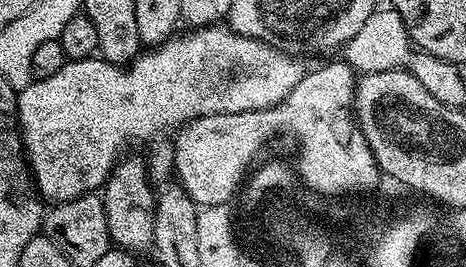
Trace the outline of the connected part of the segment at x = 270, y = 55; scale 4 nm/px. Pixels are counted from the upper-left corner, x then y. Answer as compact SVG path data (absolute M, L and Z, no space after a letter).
M221 22L206 24L204 28L195 28L186 31L186 33L186 36L174 34L165 43L142 51L137 59L130 60L127 66L112 64L100 58L69 60L63 66L63 70L59 70L56 74L51 74L51 78L32 79L27 87L17 92L17 122L21 129L21 143L25 149L27 163L31 169L31 179L36 184L37 191L41 193L42 197L50 205L62 204L80 196L96 193L104 185L105 180L109 177L113 167L117 165L118 160L122 159L123 153L126 151L126 149L124 150L125 144L131 143L132 140L150 139L149 141L152 141L154 139L152 136L156 132L163 131L165 124L167 127L173 128L172 130L177 130L180 129L181 125L186 124L188 120L194 120L207 114L235 114L243 110L270 108L279 102L283 102L283 98L287 98L287 94L291 94L291 90L295 90L295 86L299 86L299 82L307 71L307 65L301 61L304 59L298 58L294 53L285 52L282 48L276 48L262 40L247 38Z

